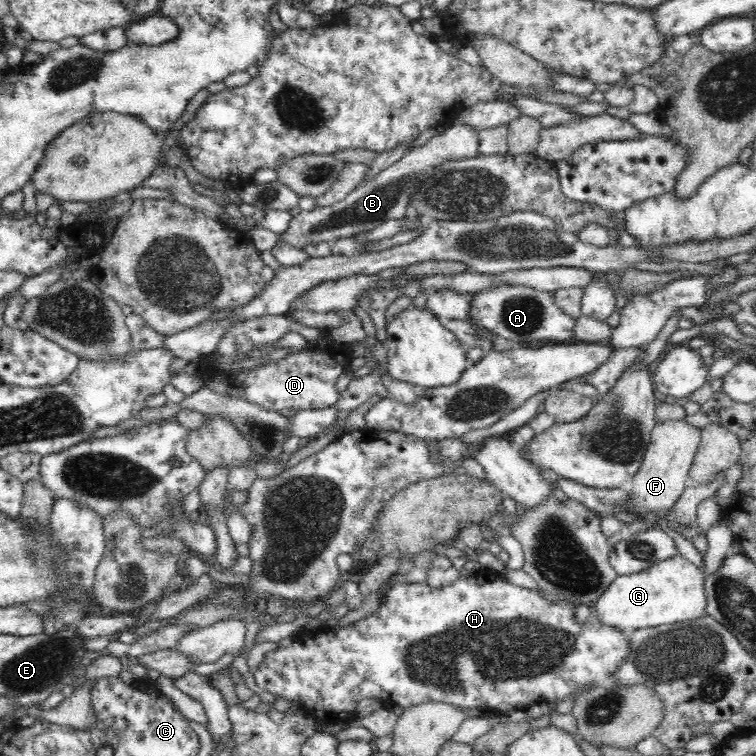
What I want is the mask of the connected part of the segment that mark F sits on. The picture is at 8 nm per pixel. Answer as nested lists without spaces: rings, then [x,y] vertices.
[[[686,420],[657,422],[652,430],[650,445],[642,464],[631,482],[625,510],[633,514],[668,510],[676,504],[689,482],[689,472],[699,448],[701,430]]]

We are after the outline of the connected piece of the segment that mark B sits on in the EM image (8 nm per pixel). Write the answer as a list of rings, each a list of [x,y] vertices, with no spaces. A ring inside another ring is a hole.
[[[448,123],[440,134],[419,147],[410,149],[397,162],[382,170],[372,180],[364,180],[344,200],[332,206],[316,206],[313,210],[296,210],[286,232],[279,238],[296,248],[307,244],[333,242],[340,237],[350,237],[358,232],[368,232],[382,226],[388,220],[406,217],[410,197],[426,181],[438,174],[438,167],[447,160],[462,160],[479,155],[478,133],[467,124]]]

